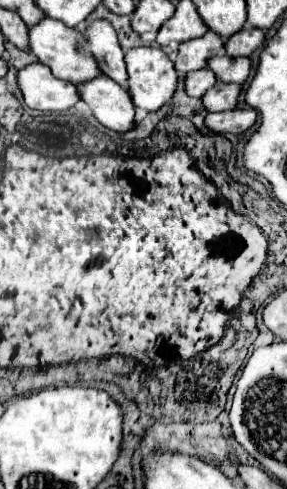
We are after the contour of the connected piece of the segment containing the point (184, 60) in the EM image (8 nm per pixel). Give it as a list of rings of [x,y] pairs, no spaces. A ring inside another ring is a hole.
[[[208,31],[204,37],[180,43],[180,55],[176,59],[176,71],[178,73],[190,73],[204,69],[208,59],[214,55],[224,55],[224,41],[222,37],[212,31]]]

